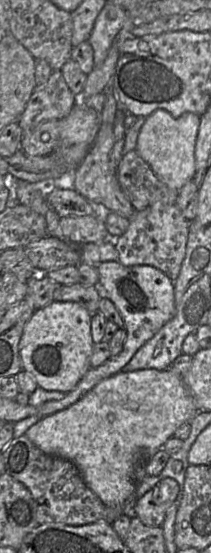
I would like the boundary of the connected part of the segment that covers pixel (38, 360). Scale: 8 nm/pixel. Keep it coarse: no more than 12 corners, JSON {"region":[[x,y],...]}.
{"region":[[53,301],[23,328],[23,370],[67,394],[91,368],[91,320]]}

